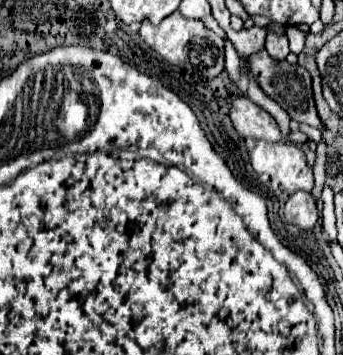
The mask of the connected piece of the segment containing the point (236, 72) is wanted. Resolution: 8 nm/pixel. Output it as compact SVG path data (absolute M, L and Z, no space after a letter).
M227 40L225 43L225 70L229 74L230 80L233 84L236 84L241 77L241 59L238 56L238 52L232 45L232 43Z

